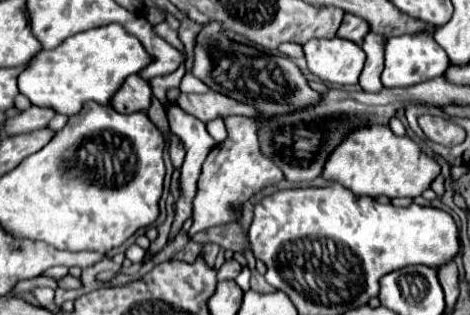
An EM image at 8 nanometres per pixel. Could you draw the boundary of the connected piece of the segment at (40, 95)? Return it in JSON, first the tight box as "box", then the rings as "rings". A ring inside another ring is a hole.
{"box":[20,23,152,115],"rings":[[[112,23],[86,33],[78,33],[66,39],[52,51],[40,51],[26,71],[20,73],[20,93],[24,93],[32,105],[54,109],[56,113],[76,115],[84,101],[96,101],[108,105],[112,95],[120,89],[128,75],[134,75],[148,67],[152,57],[144,45],[130,35],[122,25]]]}

